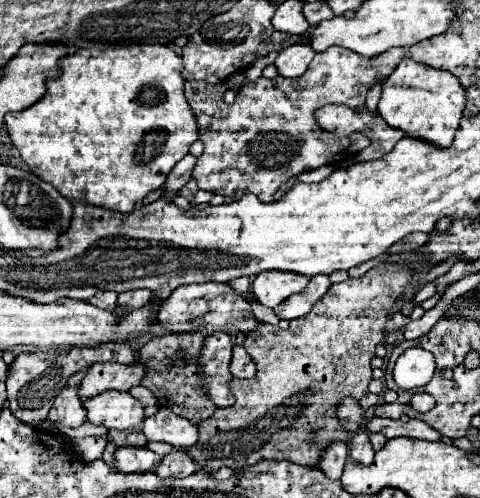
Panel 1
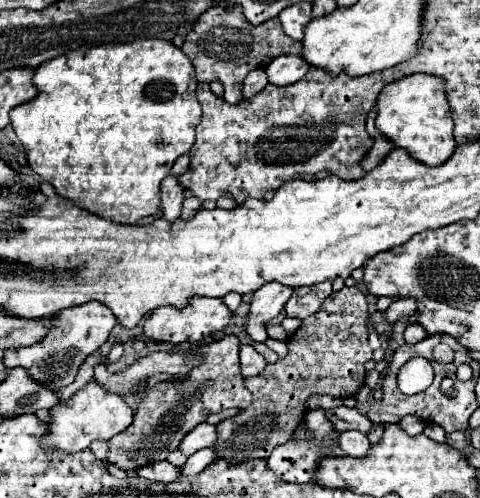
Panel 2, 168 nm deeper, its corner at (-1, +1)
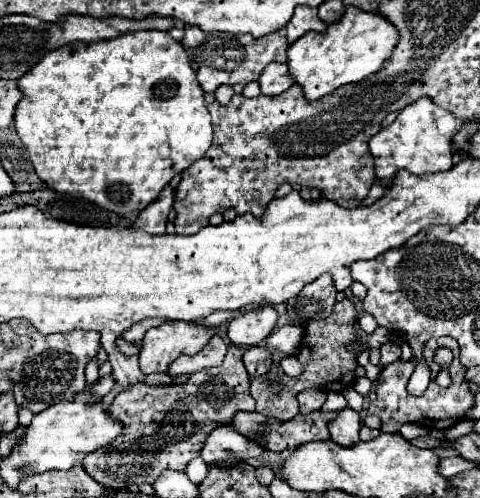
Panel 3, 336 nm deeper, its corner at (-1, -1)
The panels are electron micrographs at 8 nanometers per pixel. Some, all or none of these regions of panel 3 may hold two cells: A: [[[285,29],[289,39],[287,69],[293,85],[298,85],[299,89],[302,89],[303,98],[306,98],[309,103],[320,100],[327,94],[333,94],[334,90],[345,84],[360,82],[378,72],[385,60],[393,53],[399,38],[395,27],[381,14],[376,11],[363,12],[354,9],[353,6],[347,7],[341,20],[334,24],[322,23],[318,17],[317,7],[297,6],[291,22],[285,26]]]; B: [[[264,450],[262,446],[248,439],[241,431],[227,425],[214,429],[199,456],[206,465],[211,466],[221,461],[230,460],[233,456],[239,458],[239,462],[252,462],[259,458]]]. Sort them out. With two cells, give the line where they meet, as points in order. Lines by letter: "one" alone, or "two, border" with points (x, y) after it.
A: two, border (327, 24), (324, 31), (309, 31), (289, 45)
B: one

